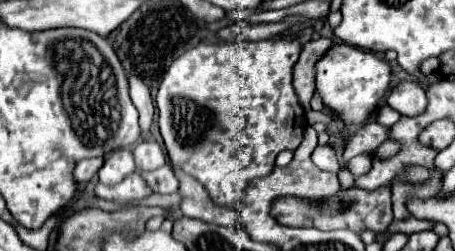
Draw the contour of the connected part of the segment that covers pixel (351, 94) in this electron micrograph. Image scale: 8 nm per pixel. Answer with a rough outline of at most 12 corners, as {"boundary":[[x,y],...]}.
{"boundary":[[351,44],[315,64],[323,104],[361,126],[383,100],[389,64]]}

